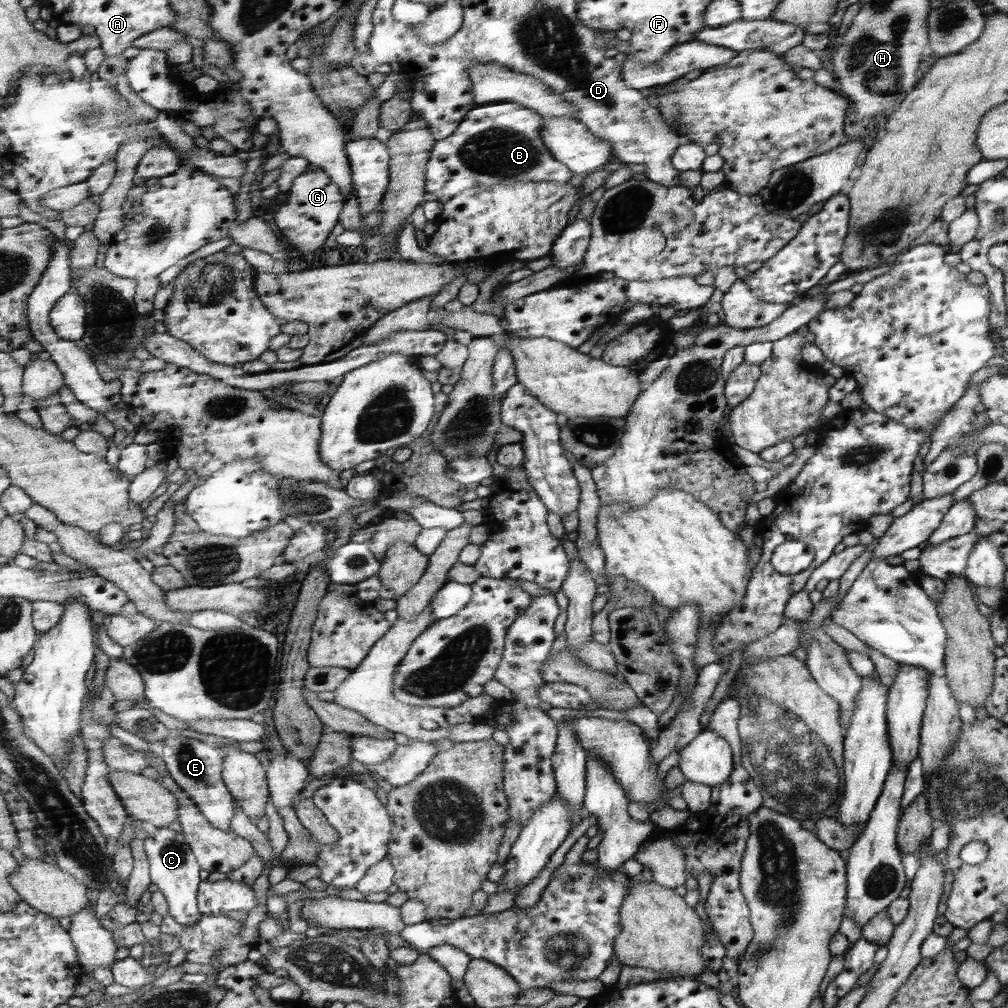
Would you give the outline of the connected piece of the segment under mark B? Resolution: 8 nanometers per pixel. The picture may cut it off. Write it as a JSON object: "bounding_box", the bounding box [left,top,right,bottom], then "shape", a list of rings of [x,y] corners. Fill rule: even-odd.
{"bounding_box":[426,103,574,199],"shape":[[[488,103],[476,104],[467,112],[462,123],[456,128],[454,134],[447,139],[435,141],[431,158],[426,168],[426,189],[429,197],[447,196],[449,199],[460,195],[472,188],[480,186],[492,187],[495,184],[514,184],[516,182],[555,182],[556,184],[568,184],[574,173],[556,160],[543,141],[544,117],[532,109],[524,108],[524,105],[516,103]]]}

